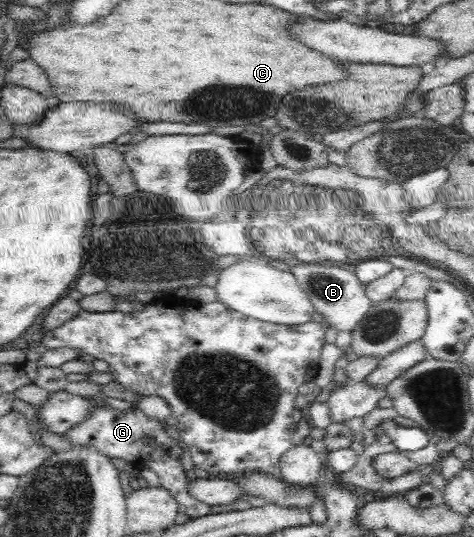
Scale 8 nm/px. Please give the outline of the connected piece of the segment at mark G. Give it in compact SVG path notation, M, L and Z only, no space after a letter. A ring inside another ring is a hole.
M102 406L88 414L80 424L76 424L74 428L68 430L62 438L68 441L72 446L93 446L98 453L110 457L110 459L118 458L132 463L140 470L150 469L158 475L161 486L170 491L170 494L186 508L185 513L189 518L197 519L211 513L211 507L194 496L190 496L187 489L188 479L180 456L183 454L180 449L179 442L172 439L166 433L166 423L160 423L152 419L148 419L142 411L135 409L134 411L120 411L112 409L109 406Z

